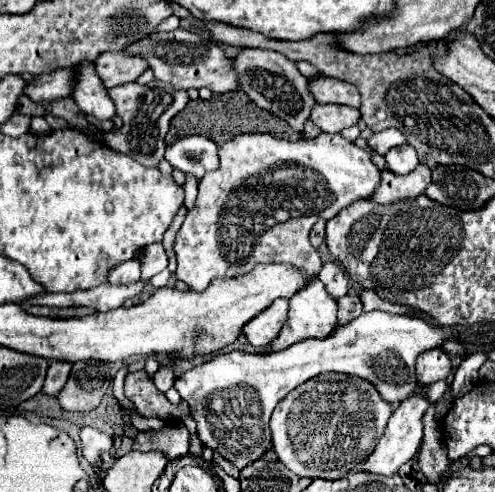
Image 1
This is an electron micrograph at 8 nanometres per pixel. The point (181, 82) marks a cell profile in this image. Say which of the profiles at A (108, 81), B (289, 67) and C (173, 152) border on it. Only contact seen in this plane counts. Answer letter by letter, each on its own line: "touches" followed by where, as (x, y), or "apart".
A: touches (137, 55)
B: touches (235, 73)
C: apart

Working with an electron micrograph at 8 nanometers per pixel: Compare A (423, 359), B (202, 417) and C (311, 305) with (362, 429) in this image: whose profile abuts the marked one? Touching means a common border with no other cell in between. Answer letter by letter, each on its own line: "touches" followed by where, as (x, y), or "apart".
A: apart
B: touches (315, 377)
C: apart

